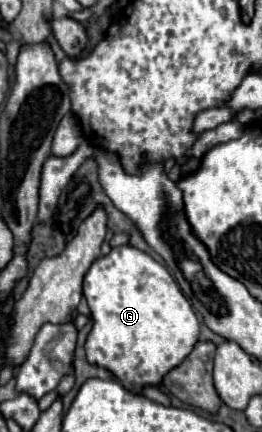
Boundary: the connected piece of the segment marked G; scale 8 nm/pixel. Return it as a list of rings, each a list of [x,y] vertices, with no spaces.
[[[132,245],[114,247],[108,255],[98,257],[92,263],[90,271],[84,277],[84,297],[94,319],[94,327],[86,339],[88,361],[110,369],[128,389],[136,393],[140,393],[140,387],[144,385],[158,385],[162,377],[174,365],[178,365],[178,361],[184,361],[188,357],[190,349],[198,341],[198,317],[190,301],[182,295],[174,277],[164,265]]]

